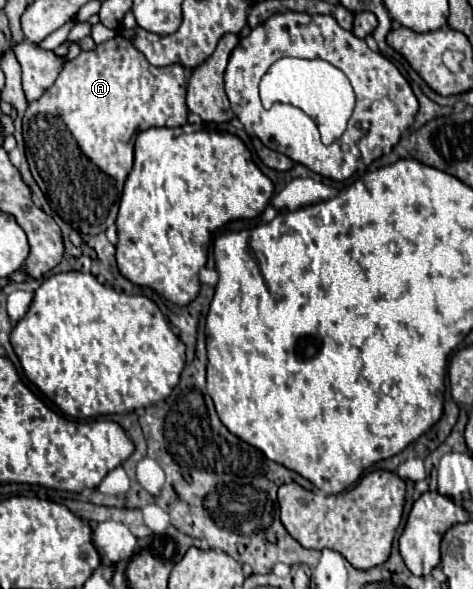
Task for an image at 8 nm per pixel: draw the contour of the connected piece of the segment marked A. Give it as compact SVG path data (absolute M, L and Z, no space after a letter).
M115 36L103 44L97 44L93 50L83 50L75 60L67 60L63 70L59 72L57 80L53 82L51 88L47 88L43 92L43 96L35 102L29 104L25 118L23 118L23 140L25 140L25 150L27 150L27 160L29 160L29 168L31 174L35 178L35 182L39 184L39 188L43 190L45 198L49 200L49 206L67 222L71 224L75 230L83 232L83 234L99 234L105 232L117 218L117 210L119 210L119 198L125 186L125 180L133 168L133 138L137 136L137 132L147 130L151 126L183 126L187 122L187 114L189 108L185 104L185 88L187 88L187 78L185 78L185 68L181 64L173 64L173 66L165 66L165 68L157 68L151 66L145 56L141 56L141 52L137 52L137 48L133 48L133 44L123 38L123 36Z

